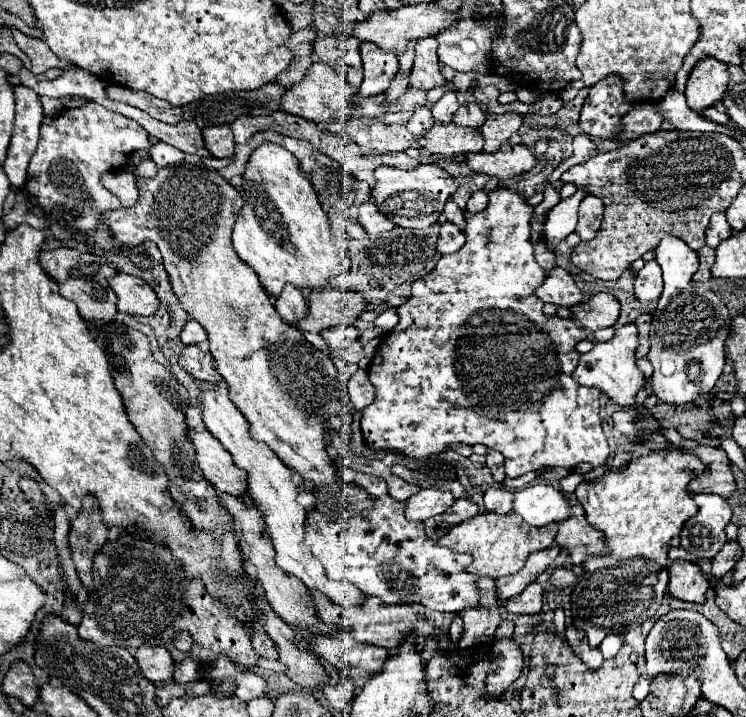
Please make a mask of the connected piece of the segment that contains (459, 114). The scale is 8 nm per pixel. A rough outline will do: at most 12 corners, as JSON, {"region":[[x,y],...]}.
{"region":[[477,102],[463,104],[453,122],[479,128],[485,114]]}

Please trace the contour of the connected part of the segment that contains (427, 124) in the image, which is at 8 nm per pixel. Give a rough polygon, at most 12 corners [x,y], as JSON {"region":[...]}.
{"region":[[419,106],[407,122],[411,134],[423,136],[433,124],[431,110]]}

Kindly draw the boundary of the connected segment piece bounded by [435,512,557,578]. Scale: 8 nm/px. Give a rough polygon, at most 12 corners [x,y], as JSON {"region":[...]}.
{"region":[[477,514],[435,544],[471,554],[469,574],[499,578],[549,548],[555,522]]}

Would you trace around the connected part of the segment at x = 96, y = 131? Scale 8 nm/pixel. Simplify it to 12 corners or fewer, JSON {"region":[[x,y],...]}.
{"region":[[97,102],[45,116],[25,188],[71,230],[109,230],[121,208],[101,176],[149,150],[143,126]]}

